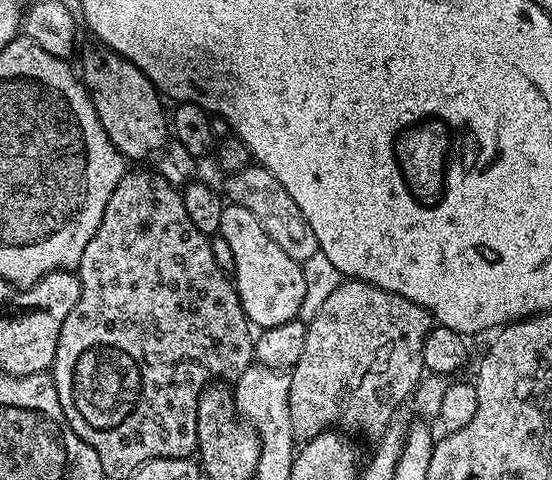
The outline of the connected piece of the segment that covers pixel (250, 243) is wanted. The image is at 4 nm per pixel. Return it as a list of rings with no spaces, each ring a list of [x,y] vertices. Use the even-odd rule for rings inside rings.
[[[227,203],[220,214],[220,226],[217,235],[222,236],[227,250],[230,251],[230,260],[234,263],[232,283],[240,298],[240,306],[251,325],[255,329],[261,330],[272,326],[281,326],[283,322],[298,319],[298,311],[303,301],[305,286],[302,265],[299,261],[288,258],[288,254],[284,254],[284,250],[280,250],[280,246],[276,246],[276,242],[272,242],[268,230],[264,230],[264,226],[260,226],[256,214],[244,210],[244,206]]]

